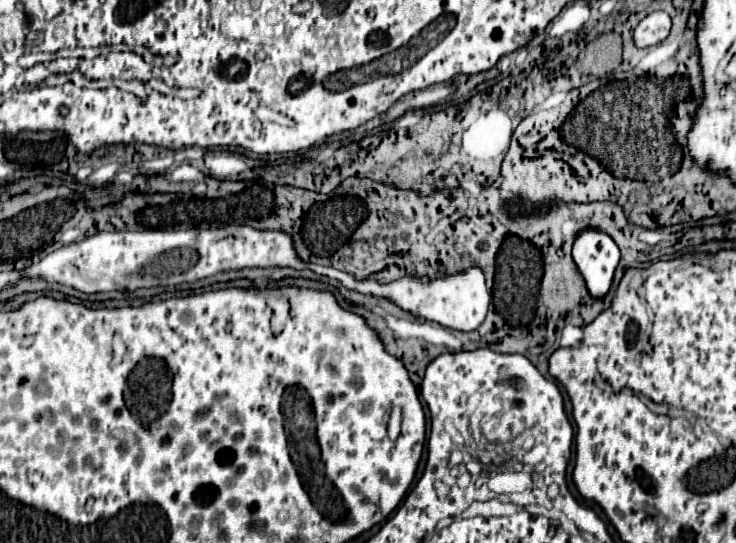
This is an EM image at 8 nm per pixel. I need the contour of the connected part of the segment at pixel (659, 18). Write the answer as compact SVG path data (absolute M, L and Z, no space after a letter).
M665 11L649 13L635 29L635 45L651 47L669 35L669 15Z

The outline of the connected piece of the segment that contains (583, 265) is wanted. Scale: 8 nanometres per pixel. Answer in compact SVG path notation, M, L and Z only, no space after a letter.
M589 227L581 231L573 243L573 261L577 263L589 293L593 297L603 297L611 287L619 263L619 247L605 231Z

